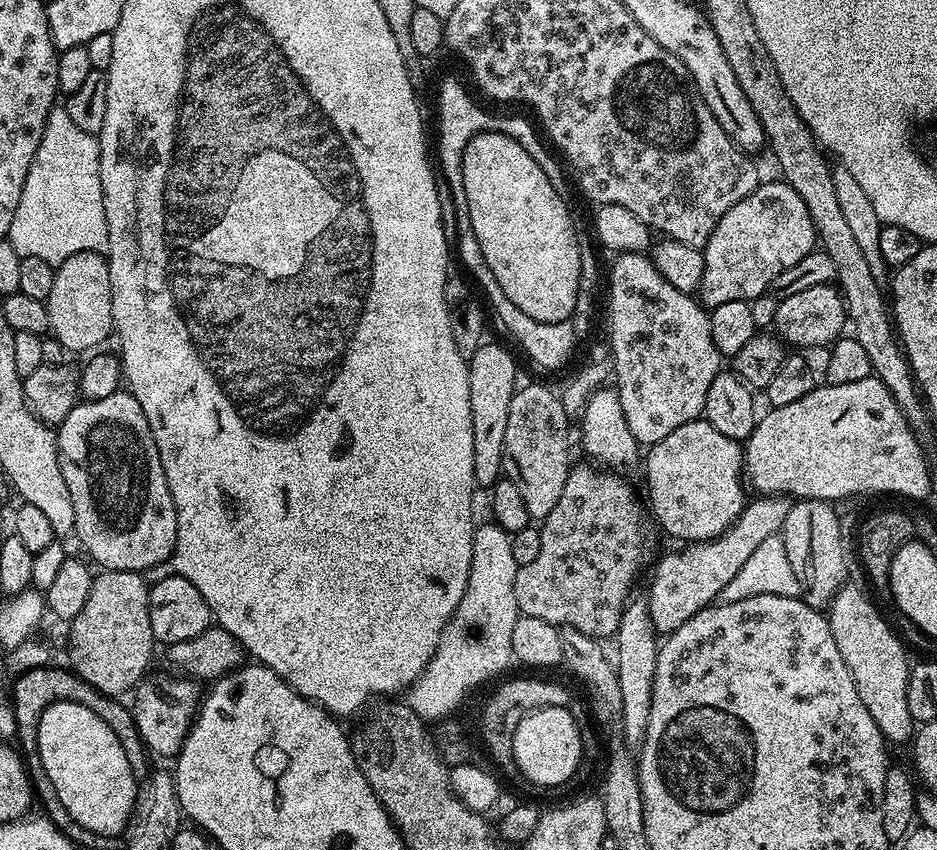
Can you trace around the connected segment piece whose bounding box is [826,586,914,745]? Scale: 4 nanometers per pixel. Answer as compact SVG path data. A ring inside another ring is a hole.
M851 586L841 588L832 597L826 615L834 642L838 642L838 654L842 654L854 678L862 706L870 710L870 718L874 718L889 745L907 745L914 735L914 721L906 694L910 659L903 642L892 633L891 626L880 617L879 610Z

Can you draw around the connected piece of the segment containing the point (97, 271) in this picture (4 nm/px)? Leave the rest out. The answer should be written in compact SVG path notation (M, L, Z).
M98 252L70 254L66 262L55 265L55 270L54 287L50 289L46 301L51 335L69 353L87 353L89 350L99 349L96 347L114 332L112 287L107 259Z

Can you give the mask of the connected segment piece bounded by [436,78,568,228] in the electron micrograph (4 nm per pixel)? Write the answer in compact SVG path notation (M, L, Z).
M446 78L441 82L436 104L438 106L439 150L436 160L443 183L444 180L448 183L448 192L452 198L452 203L450 204L451 215L454 216L456 213L460 212L460 222L458 224L464 224L464 228L468 228L469 224L471 224L470 214L464 216L466 192L465 183L462 182L462 158L464 157L464 152L466 146L469 145L470 139L478 133L494 131L506 133L508 136L514 138L518 144L522 146L526 154L528 154L530 158L534 158L534 162L538 162L538 166L542 166L546 178L550 178L550 186L554 186L554 190L558 190L561 194L567 193L568 184L564 181L565 169L562 167L561 161L557 159L555 155L552 157L551 154L547 152L544 146L545 141L542 138L541 141L535 130L532 129L533 121L531 119L528 121L520 116L498 117L488 114L473 100L469 92L462 86L461 82L454 78Z

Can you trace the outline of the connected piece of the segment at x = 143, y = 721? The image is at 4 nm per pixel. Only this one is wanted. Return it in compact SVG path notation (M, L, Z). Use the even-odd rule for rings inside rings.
M164 676L160 684L148 684L141 682L134 689L136 705L131 705L132 717L136 720L136 729L144 740L144 747L149 753L157 752L160 756L175 758L180 755L180 747L188 737L188 730L192 727L192 721L198 711L198 705L202 699L202 688L195 679L176 678L171 680Z

